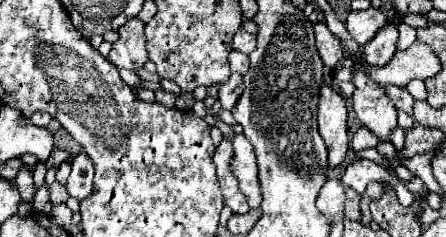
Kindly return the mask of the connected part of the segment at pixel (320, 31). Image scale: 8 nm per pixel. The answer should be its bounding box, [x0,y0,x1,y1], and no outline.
[315,22,343,68]

